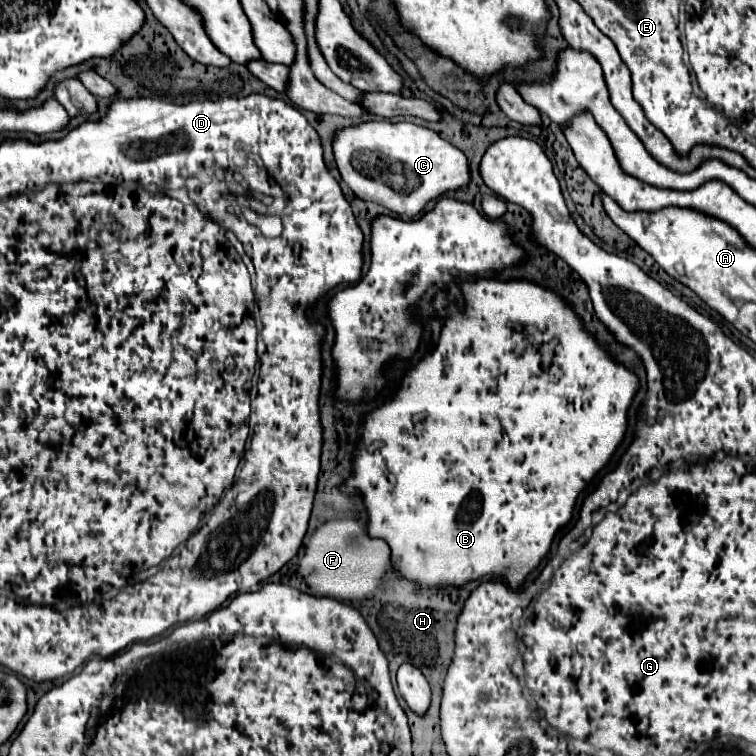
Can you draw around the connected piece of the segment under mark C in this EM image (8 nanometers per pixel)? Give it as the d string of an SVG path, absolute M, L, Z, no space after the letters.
M366 121L360 125L338 129L332 141L332 153L334 153L334 161L342 179L346 181L346 185L354 191L358 199L378 203L404 219L412 219L420 215L430 201L442 197L446 191L468 189L472 181L468 157L458 147L442 139L436 131L414 125L414 123Z

